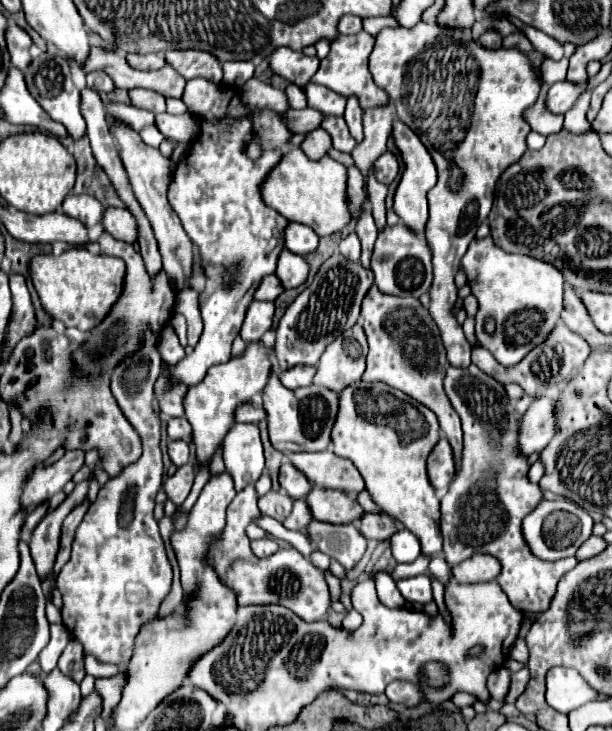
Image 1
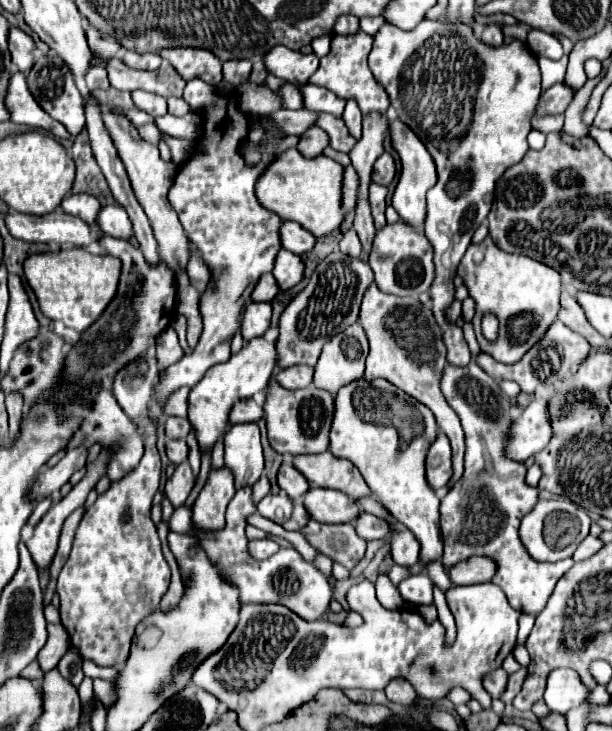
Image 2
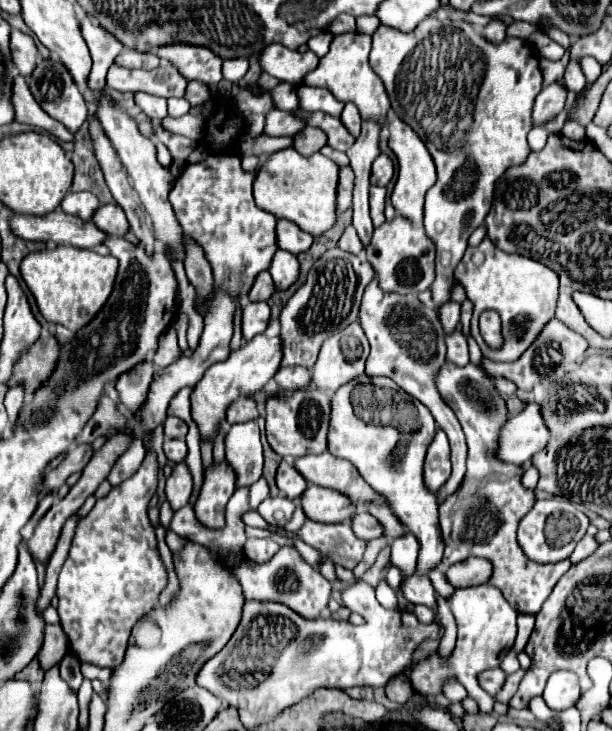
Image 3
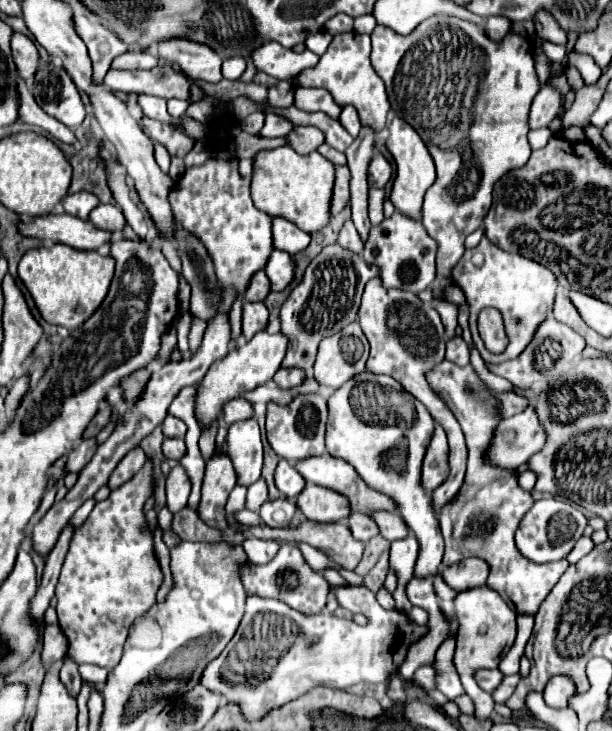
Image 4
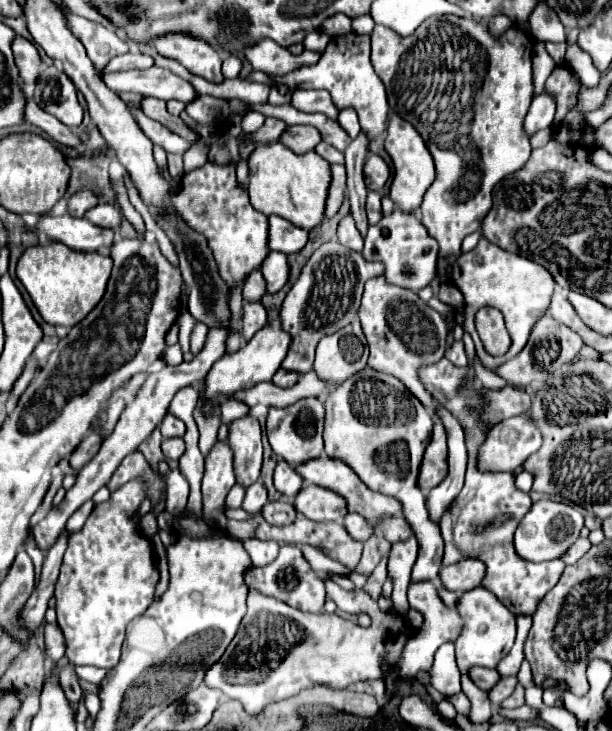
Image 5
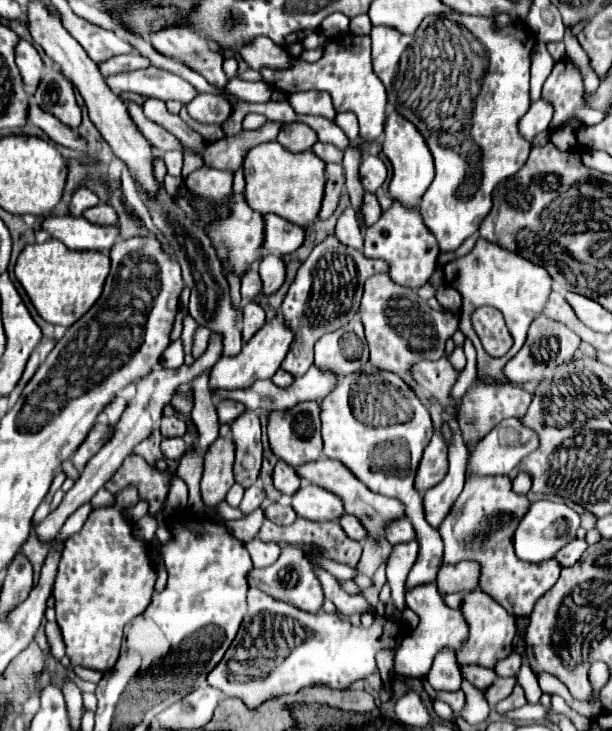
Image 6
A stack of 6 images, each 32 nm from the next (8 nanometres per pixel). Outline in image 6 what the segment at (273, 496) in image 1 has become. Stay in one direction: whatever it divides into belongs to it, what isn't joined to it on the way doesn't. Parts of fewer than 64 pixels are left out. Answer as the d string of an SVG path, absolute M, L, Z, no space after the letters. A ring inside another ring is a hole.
M280 502L266 506L266 508L264 508L264 516L266 516L270 522L280 524L280 526L284 526L284 524L292 524L292 522L296 520L296 512L294 512L294 508L292 508L290 504L284 506L284 504L280 504Z

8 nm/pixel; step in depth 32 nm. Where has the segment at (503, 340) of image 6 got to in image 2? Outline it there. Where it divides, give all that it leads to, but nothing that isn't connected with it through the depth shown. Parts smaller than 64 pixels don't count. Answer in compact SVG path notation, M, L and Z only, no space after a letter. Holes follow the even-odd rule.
M492 314L484 316L484 320L482 320L482 332L484 332L484 336L488 340L496 340L496 332L498 332L498 320L496 320L496 316L492 316Z

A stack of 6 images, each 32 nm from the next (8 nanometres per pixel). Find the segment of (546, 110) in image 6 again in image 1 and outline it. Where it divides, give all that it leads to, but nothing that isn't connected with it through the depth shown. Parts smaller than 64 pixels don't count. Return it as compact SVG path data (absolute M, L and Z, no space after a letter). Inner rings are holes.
M562 80L562 82L552 84L548 90L548 98L546 98L548 110L554 114L568 112L574 106L574 102L580 98L580 94L586 90L588 90L588 80L582 84L574 84L570 80Z

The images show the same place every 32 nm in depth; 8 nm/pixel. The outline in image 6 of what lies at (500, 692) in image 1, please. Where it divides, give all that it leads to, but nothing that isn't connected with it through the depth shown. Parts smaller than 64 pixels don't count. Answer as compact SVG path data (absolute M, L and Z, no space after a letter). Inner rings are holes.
M468 666L468 668L462 668L462 676L472 680L472 684L476 684L476 688L480 690L486 690L494 684L494 680L498 678L494 670L490 668L482 668L482 666Z

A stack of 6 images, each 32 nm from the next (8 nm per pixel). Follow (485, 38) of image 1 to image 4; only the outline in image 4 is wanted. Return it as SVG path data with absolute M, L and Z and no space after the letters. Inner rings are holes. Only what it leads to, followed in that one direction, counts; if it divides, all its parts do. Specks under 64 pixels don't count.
M491 16L487 19L484 31L495 42L500 42L510 30L511 21L504 16Z

